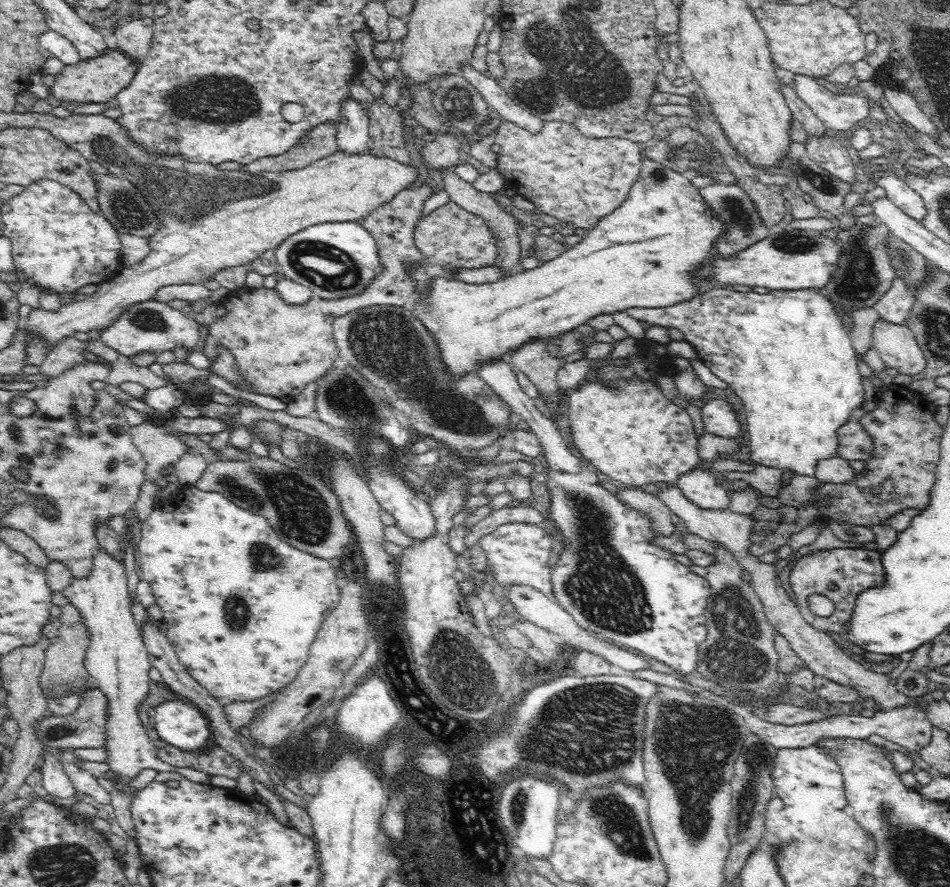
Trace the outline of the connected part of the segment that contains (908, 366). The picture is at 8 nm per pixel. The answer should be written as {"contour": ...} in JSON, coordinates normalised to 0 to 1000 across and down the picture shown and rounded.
{"contour":[[[924,359],[915,371],[915,386],[926,406],[946,422],[961,423],[973,416],[975,407],[966,380],[956,366]]]}

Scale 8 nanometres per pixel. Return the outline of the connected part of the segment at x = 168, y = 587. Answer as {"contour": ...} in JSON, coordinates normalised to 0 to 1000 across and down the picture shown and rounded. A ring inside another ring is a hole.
{"contour":[[[192,546],[191,552],[183,555],[179,561],[163,568],[156,577],[156,582],[147,589],[145,604],[139,605],[141,614],[141,631],[143,632],[143,647],[147,654],[158,658],[162,676],[171,688],[171,697],[165,700],[173,710],[174,720],[178,723],[181,737],[194,756],[202,762],[202,766],[215,775],[226,787],[236,790],[265,790],[273,788],[286,779],[293,779],[303,767],[312,762],[312,758],[320,744],[322,733],[333,714],[333,706],[339,697],[339,690],[354,679],[356,669],[353,661],[353,645],[348,640],[349,632],[327,627],[323,622],[314,620],[305,613],[298,611],[295,604],[284,594],[284,591],[274,582],[247,570],[236,559],[227,555],[206,550],[202,546]]]}

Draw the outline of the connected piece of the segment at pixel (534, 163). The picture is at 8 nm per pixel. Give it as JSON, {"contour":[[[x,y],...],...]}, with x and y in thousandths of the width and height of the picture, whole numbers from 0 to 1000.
{"contour":[[[528,132],[521,143],[520,160],[524,165],[522,192],[531,198],[533,207],[561,228],[564,236],[585,245],[591,251],[599,251],[605,259],[619,257],[632,241],[642,239],[657,223],[672,203],[675,183],[679,179],[674,162],[662,156],[617,153],[605,140],[591,133],[566,133],[566,142],[556,145]]]}

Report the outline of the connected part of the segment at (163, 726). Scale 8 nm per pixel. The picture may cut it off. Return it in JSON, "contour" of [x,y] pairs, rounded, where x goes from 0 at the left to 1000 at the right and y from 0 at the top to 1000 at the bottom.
{"contour":[[[178,789],[162,796],[160,821],[168,834],[189,846],[208,847],[222,834],[220,809],[196,789]]]}

